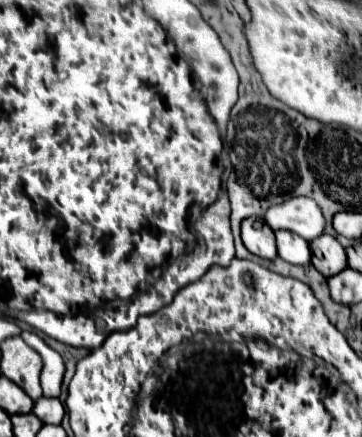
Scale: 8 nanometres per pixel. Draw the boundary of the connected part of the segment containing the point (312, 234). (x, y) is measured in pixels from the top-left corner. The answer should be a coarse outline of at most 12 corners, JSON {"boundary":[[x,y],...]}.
{"boundary":[[310,197],[270,207],[264,219],[306,241],[320,237],[326,219]]}

